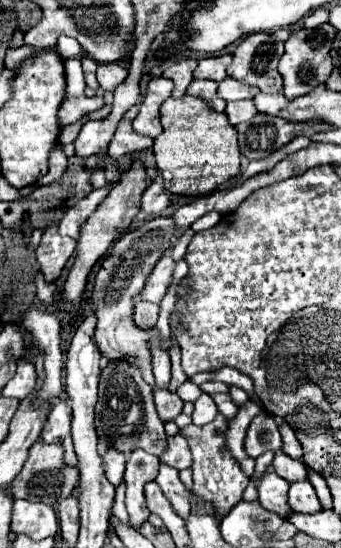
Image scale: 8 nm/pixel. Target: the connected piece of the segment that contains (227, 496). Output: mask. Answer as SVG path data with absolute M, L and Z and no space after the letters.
M218 413L212 422L204 426L189 424L189 426L179 430L179 434L183 434L187 438L191 454L193 454L193 466L191 466L191 470L193 470L193 486L191 486L191 494L195 494L199 502L213 506L213 512L215 512L213 516L217 518L217 522L221 522L221 518L225 514L229 514L229 510L237 502L241 502L241 494L249 484L249 478L243 474L243 470L237 466L237 462L233 460L233 456L225 448L224 433L227 427L227 419Z

